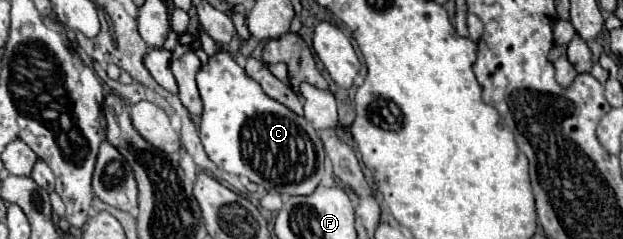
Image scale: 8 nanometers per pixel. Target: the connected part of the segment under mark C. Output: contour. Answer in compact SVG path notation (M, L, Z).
M217 52L201 66L197 86L203 100L199 124L201 142L207 156L225 172L247 176L265 190L279 194L307 196L315 192L323 178L325 148L313 126L283 104L267 98L261 86L247 78L245 70L227 54Z

